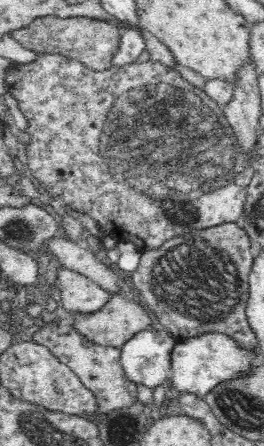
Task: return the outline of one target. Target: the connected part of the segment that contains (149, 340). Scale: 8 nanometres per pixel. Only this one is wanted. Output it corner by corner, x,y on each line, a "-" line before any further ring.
143,329
120,348
120,358
128,377
137,384
156,388
170,376
174,336
159,329

